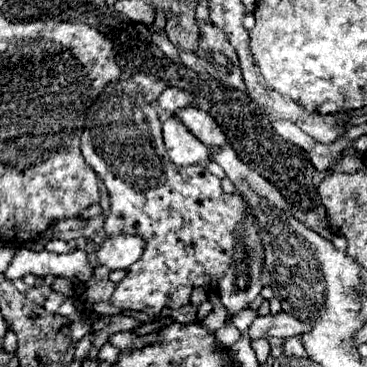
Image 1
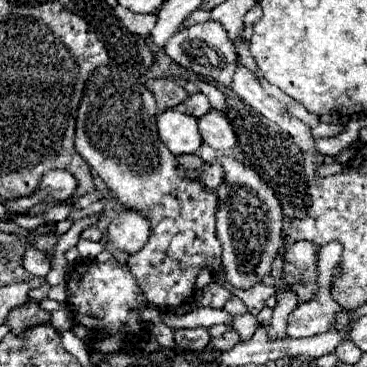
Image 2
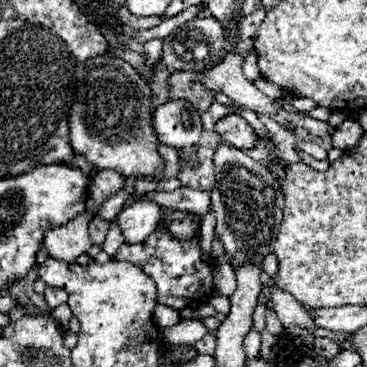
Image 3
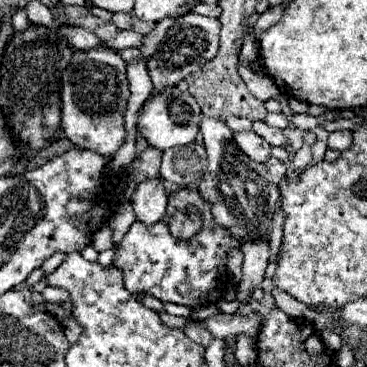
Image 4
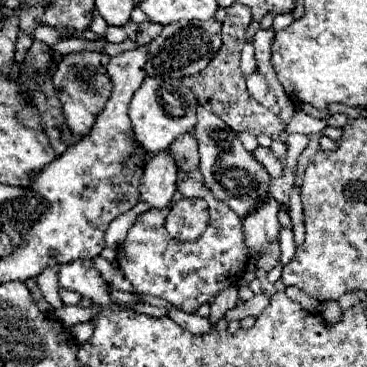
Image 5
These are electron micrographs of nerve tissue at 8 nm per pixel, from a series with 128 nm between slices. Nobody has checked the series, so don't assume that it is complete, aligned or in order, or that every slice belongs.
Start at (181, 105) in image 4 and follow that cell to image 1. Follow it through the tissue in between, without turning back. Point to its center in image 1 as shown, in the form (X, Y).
(183, 151)

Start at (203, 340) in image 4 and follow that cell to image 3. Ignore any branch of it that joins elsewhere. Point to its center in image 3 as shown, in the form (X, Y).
(207, 346)

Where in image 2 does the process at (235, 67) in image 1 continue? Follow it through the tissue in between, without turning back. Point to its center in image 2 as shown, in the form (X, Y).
(206, 48)

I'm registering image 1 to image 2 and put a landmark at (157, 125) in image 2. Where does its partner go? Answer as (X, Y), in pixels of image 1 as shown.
(156, 126)

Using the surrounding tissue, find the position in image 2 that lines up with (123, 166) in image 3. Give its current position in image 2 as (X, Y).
(120, 166)

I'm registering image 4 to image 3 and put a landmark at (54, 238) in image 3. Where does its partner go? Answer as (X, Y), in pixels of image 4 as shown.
(56, 237)

